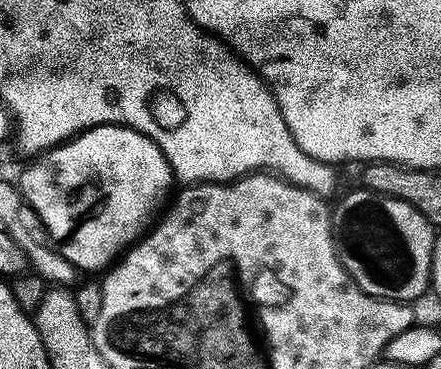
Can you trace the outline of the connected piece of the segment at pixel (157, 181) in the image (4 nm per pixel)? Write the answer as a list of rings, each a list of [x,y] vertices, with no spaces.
[[[117,125],[91,127],[90,130],[75,135],[73,139],[67,139],[65,143],[59,143],[58,146],[51,147],[49,151],[41,152],[27,163],[30,164],[22,171],[20,187],[31,209],[38,212],[43,228],[52,236],[53,242],[60,248],[64,258],[72,261],[75,265],[86,263],[88,270],[99,271],[99,273],[105,272],[127,250],[128,245],[133,244],[151,226],[152,220],[155,218],[154,210],[157,209],[158,203],[163,202],[162,204],[165,204],[167,202],[166,194],[170,191],[170,183],[172,184],[170,163],[164,157],[160,148],[147,135],[141,135],[139,131],[133,131],[130,127],[119,127]]]

